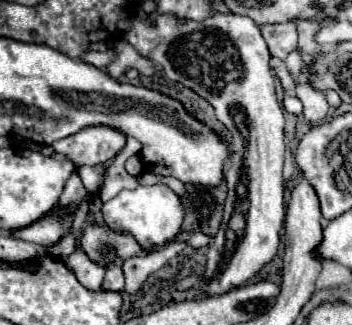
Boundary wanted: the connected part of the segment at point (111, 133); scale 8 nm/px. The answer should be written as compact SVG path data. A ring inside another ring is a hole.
M91 125L81 133L53 143L57 153L65 153L75 165L103 165L125 147L125 135L107 125Z

